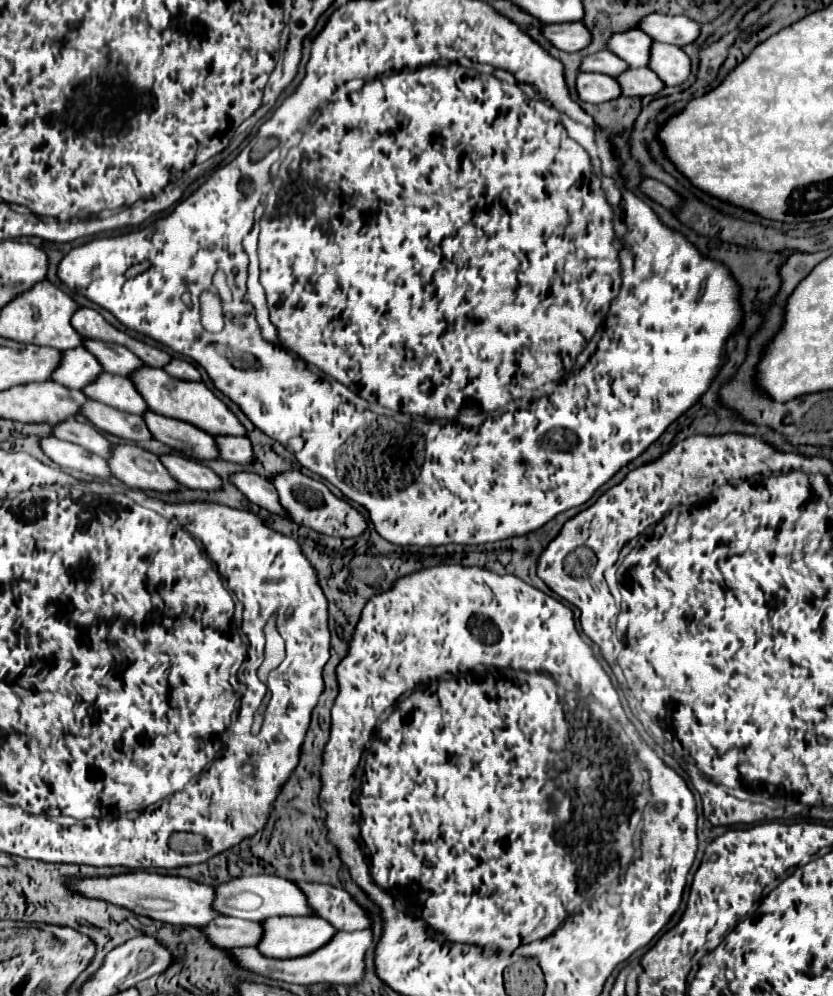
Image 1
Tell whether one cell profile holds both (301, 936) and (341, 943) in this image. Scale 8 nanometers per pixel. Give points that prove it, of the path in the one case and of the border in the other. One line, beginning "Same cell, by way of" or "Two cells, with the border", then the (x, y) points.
Two cells, with the border (257, 947), (268, 958), (285, 960), (309, 956), (309, 953), (316, 952), (317, 949), (323, 948), (329, 941), (332, 941), (332, 938), (339, 931)

